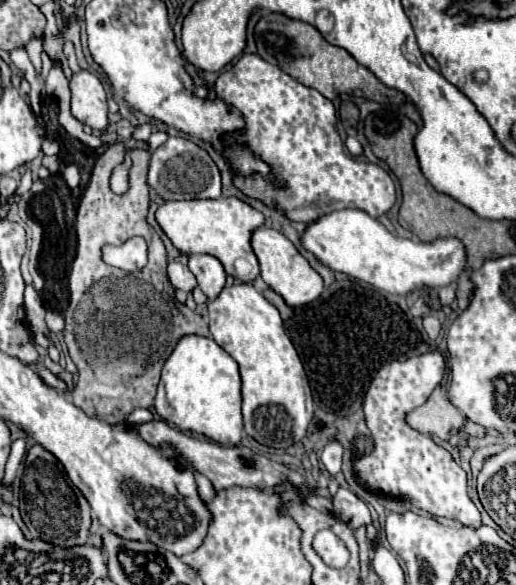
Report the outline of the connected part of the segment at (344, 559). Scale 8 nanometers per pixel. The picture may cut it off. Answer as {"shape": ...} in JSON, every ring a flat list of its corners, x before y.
{"shape":[[322,529,320,533,316,533,312,547,316,549,316,553,322,557,322,561,328,567,340,569,348,563,348,549,346,545,330,531,330,529]]}

